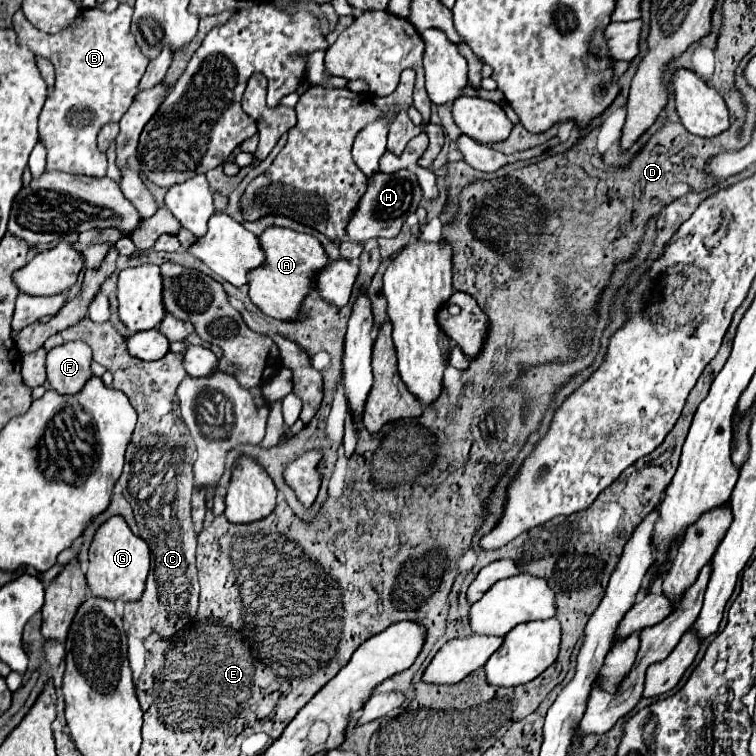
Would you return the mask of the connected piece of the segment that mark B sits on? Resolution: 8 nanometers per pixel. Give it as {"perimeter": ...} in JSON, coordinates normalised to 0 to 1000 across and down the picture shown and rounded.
{"perimeter":[[[159,7],[151,17],[108,12],[98,33],[77,46],[45,38],[29,15],[19,20],[16,38],[24,44],[24,57],[37,60],[53,75],[63,75],[74,89],[71,120],[61,128],[50,157],[50,176],[63,197],[61,224],[130,237],[140,231],[140,205],[130,197],[127,179],[135,165],[159,160],[169,147],[196,86],[196,75],[188,73],[172,41],[175,15],[172,7]]]}

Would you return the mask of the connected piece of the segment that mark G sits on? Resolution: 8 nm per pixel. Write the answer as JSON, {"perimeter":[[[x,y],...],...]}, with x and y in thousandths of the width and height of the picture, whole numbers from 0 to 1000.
{"perimeter":[[[161,684],[143,687],[124,708],[119,721],[119,747],[114,758],[114,769],[119,784],[135,792],[161,792],[161,795],[183,795],[190,784],[193,763],[198,753],[198,726],[193,716],[180,710]]]}

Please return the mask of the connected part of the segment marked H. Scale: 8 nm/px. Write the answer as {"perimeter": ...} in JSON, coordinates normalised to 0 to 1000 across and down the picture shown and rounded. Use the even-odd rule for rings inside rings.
{"perimeter":[[[532,224],[524,229],[497,229],[495,237],[487,242],[484,258],[476,263],[476,271],[468,279],[468,287],[460,295],[458,313],[468,319],[479,319],[479,321],[492,313],[495,316],[524,313],[537,287],[553,276],[556,266],[558,266],[558,250],[545,224]]]}

